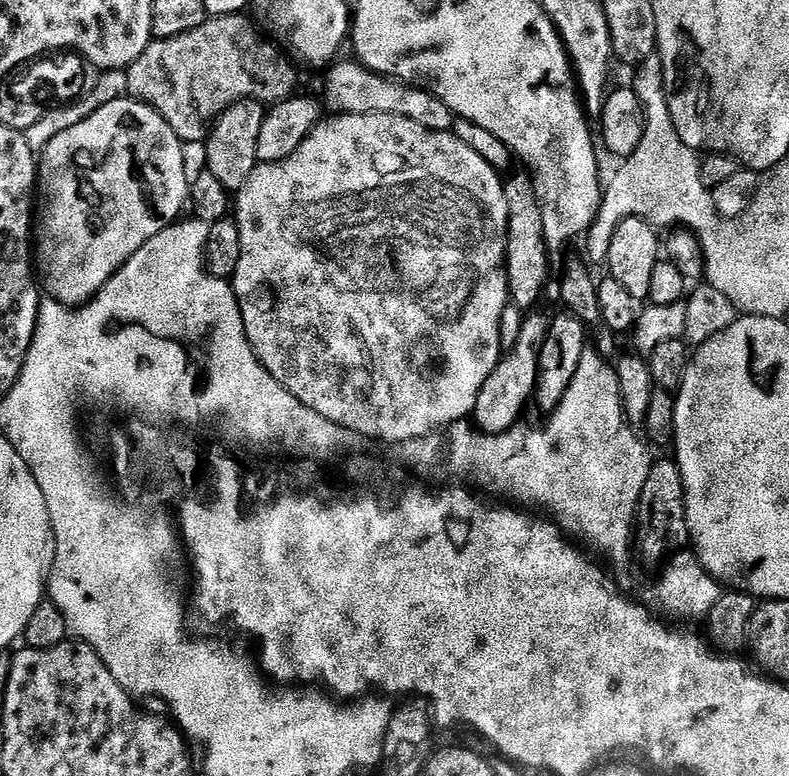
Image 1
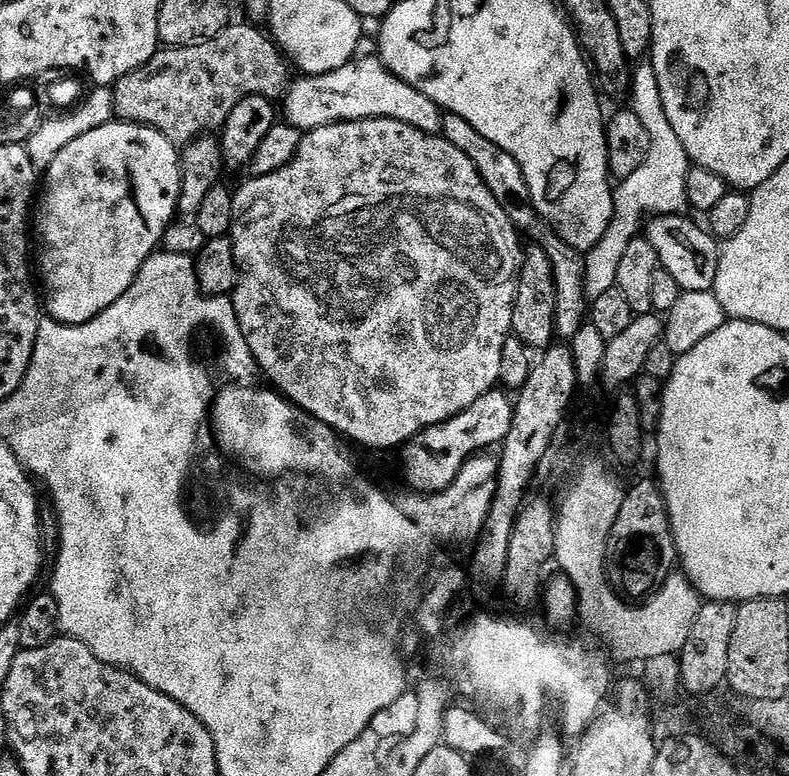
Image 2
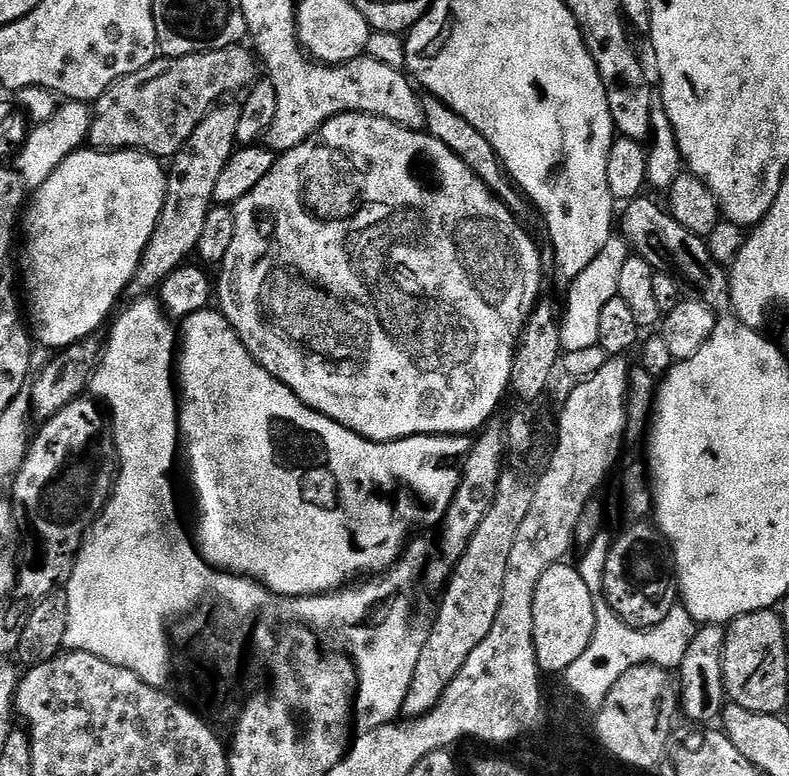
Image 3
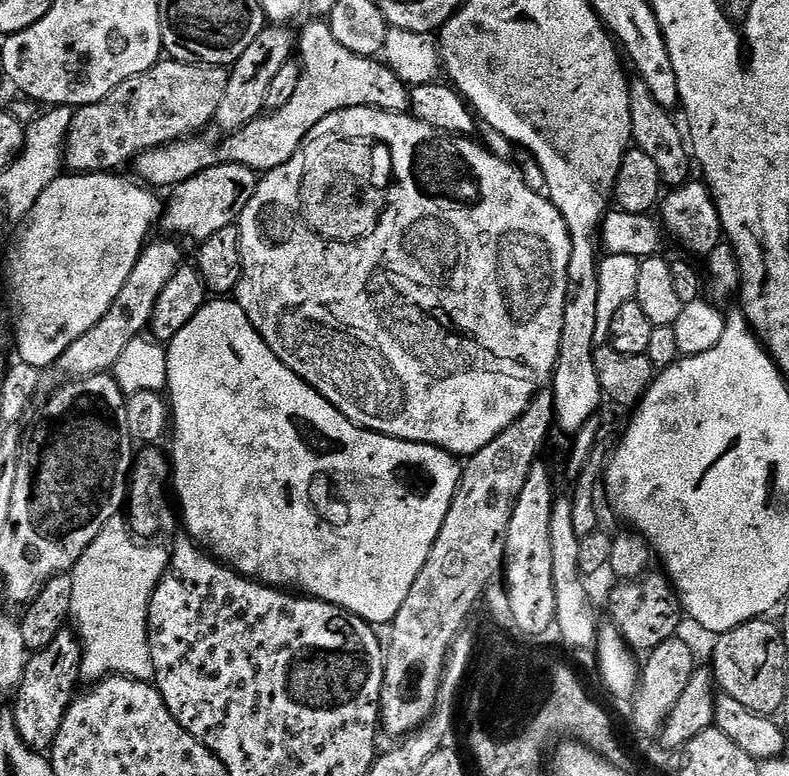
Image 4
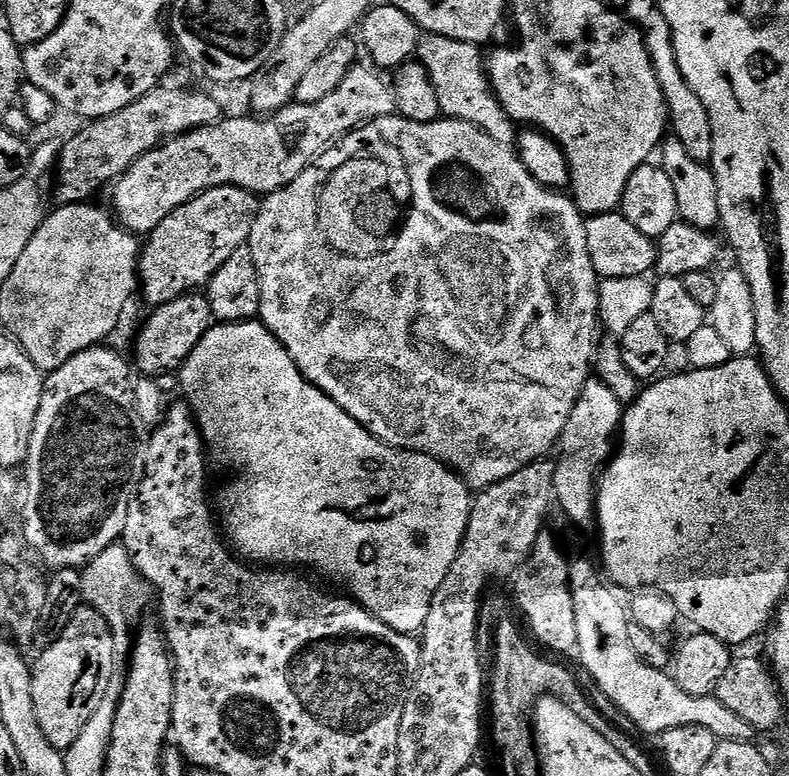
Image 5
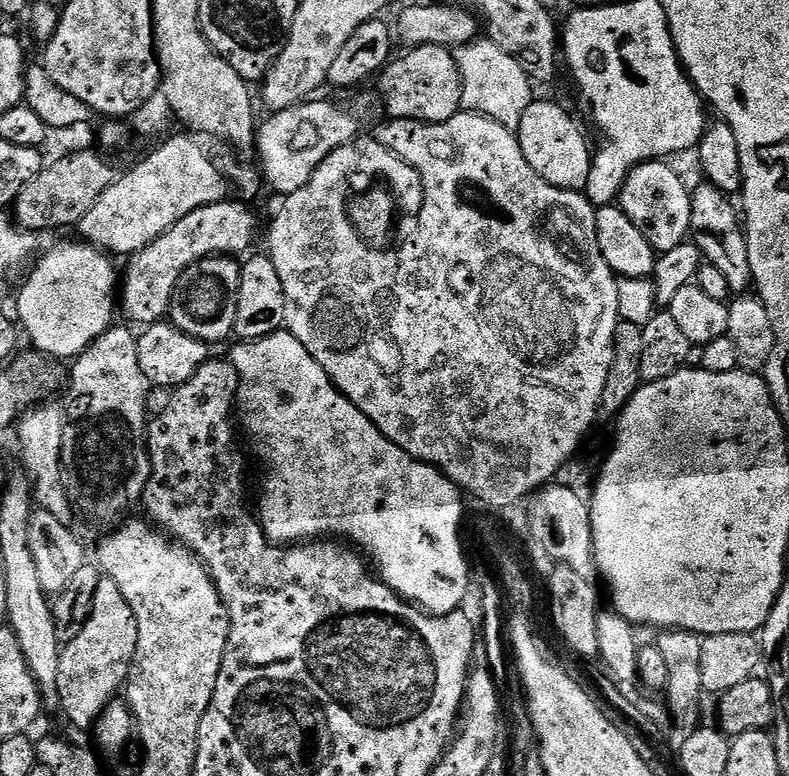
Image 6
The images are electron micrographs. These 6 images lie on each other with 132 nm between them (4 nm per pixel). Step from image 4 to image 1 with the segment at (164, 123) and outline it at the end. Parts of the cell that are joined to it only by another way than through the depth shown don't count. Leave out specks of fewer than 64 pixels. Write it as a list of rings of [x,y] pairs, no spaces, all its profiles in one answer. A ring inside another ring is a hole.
[[[247,15],[239,16],[218,16],[215,18],[205,19],[202,26],[198,26],[194,30],[190,30],[186,34],[178,34],[174,38],[166,38],[165,40],[153,39],[152,43],[146,46],[144,53],[138,57],[129,68],[126,69],[128,74],[128,93],[127,95],[133,100],[144,101],[150,107],[153,107],[158,113],[162,114],[162,118],[174,130],[174,134],[178,134],[178,138],[185,145],[191,146],[199,142],[207,141],[210,129],[213,127],[214,121],[231,107],[232,104],[238,103],[240,100],[259,100],[265,106],[279,104],[280,101],[289,99],[297,91],[296,88],[296,72],[292,69],[293,61],[271,39],[260,37],[260,32],[255,28],[257,25],[251,19],[247,20]]]

